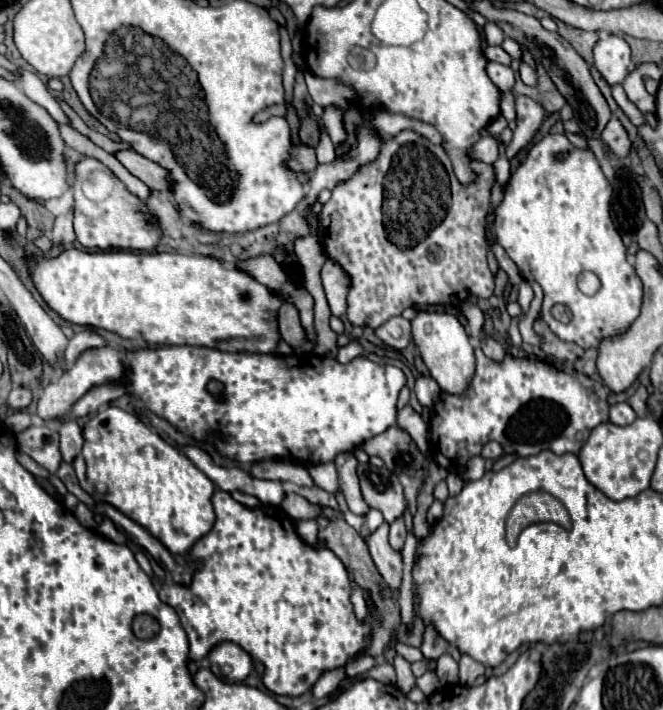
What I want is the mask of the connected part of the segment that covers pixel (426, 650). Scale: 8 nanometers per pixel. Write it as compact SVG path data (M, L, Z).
M425 627L425 637L421 645L421 653L427 661L437 661L445 651L447 651L447 641L441 639L433 627Z

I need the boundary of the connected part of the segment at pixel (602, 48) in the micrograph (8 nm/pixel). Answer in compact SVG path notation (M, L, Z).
M603 35L597 41L593 55L595 55L595 67L599 69L603 79L609 83L609 87L625 81L625 77L629 73L629 63L631 63L631 59L629 59L631 51L623 37Z

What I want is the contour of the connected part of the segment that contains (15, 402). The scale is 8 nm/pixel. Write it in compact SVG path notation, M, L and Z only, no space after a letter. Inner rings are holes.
M13 387L11 393L9 393L7 403L13 409L27 409L27 405L31 403L31 399L33 399L33 393L31 393L29 387Z

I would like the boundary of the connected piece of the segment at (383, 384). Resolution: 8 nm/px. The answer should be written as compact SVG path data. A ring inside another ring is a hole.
M103 347L103 349L93 349L93 351L85 351L79 361L65 373L61 375L55 383L49 383L41 397L39 397L39 403L37 403L37 415L43 419L43 421L61 421L65 419L69 413L71 413L71 407L77 403L77 399L87 393L93 385L99 385L99 383L107 383L107 381L127 381L127 385L131 387L131 391L135 395L141 397L141 401L145 403L147 409L151 409L153 413L157 413L159 417L167 419L169 423L173 423L179 431L195 437L197 441L205 441L209 439L209 433L219 429L223 435L227 435L229 439L225 439L223 443L217 443L217 439L213 439L215 447L229 459L233 461L239 461L239 463L255 463L255 461L261 461L261 459L289 459L289 461L295 461L295 463L301 463L301 465L313 465L313 463L323 463L323 461L333 461L335 455L339 453L345 453L345 451L353 451L355 447L359 447L363 441L383 433L387 427L391 427L397 419L397 395L401 391L401 387L405 385L405 375L401 369L393 367L393 365L377 365L365 357L355 357L353 361L349 361L347 365L341 365L337 359L333 357L315 357L313 353L295 353L295 355L273 355L273 353L223 353L223 351L217 351L217 349L207 349L207 347L163 347L163 349L143 349L143 351L137 351L137 353L119 353L111 347ZM211 379L217 379L225 385L225 393L223 393L223 401L215 401L209 393L207 393L207 383Z

